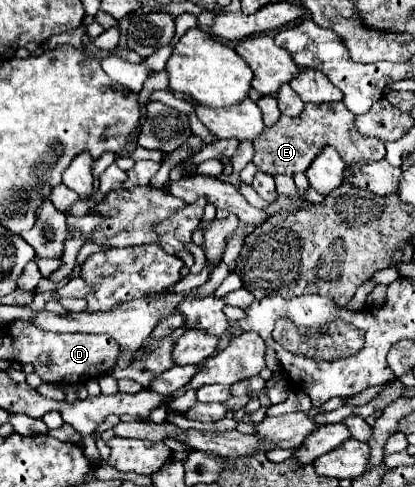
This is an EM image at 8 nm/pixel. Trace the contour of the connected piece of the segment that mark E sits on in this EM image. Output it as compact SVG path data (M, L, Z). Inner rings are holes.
M322 103L322 105L306 105L302 115L298 117L282 115L272 127L266 129L266 135L262 135L258 143L254 143L256 155L252 163L256 163L260 171L268 175L278 173L294 175L298 171L306 171L324 145L336 147L348 165L366 165L382 161L386 155L384 143L380 139L358 135L354 127L354 115L346 111L344 103Z

